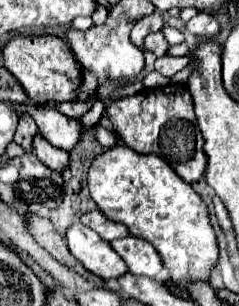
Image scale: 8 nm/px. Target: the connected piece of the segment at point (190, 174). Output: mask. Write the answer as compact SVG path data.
M169 84L159 90L143 90L135 96L127 96L107 110L107 120L127 146L143 154L167 158L169 166L185 182L197 182L205 174L207 158L203 152L203 138L197 130L193 98L185 84Z

